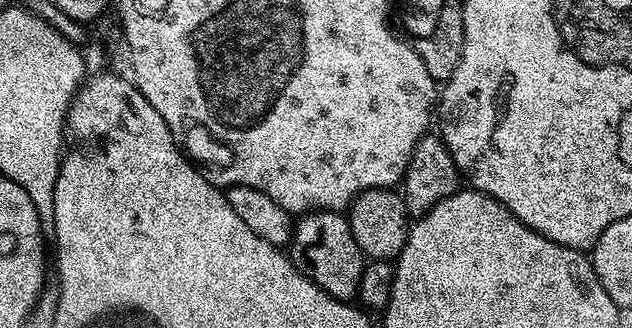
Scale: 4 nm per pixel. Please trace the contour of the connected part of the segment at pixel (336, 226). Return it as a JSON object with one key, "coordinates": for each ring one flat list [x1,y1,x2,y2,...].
{"coordinates":[[316,210,302,215,295,222,289,257,305,277,329,292,329,296,351,300,358,295,365,255,357,248,357,240,353,240,351,226,342,213]]}

